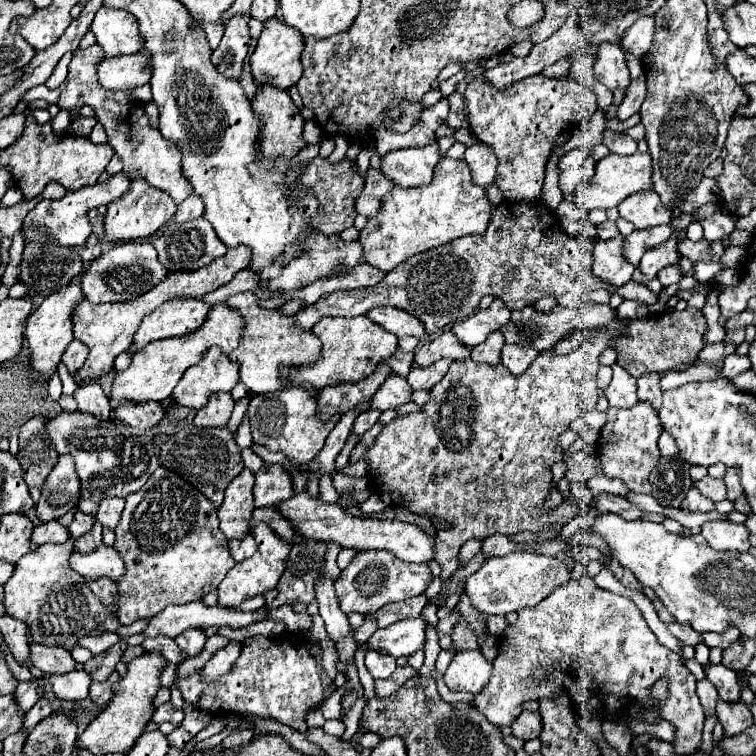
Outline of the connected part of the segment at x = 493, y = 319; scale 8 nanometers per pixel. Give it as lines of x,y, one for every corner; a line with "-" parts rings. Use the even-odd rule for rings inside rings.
495,299
487,309
475,311
471,317
463,319
461,323
453,325
453,335
463,343
465,347
475,347
479,345
489,333
501,329
509,321
511,311
501,303
501,299

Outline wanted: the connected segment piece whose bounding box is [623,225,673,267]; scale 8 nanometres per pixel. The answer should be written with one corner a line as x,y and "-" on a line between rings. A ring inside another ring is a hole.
659,225
659,227
651,227
647,231
633,231
629,237
625,237
623,241
623,257
631,263
631,265
639,265
641,255
651,249
657,247
659,243
667,241
669,235
673,233
673,229
669,225

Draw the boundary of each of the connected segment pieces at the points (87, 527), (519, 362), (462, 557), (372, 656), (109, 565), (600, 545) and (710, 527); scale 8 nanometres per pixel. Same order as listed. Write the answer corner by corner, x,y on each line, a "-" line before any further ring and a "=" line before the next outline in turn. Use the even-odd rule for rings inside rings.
77,511
75,515
73,515
73,521
71,521
71,525
67,527
69,529
69,533
71,535
75,535
75,539
77,537
81,537
81,535
85,535
87,531
91,531
91,527
93,527
93,517
91,515
83,515
81,511
=
505,345
501,351
501,363
507,367
513,375
523,375
525,369
535,361
539,353
533,347
521,347
521,345
=
472,539
460,548
458,559
461,565
467,564
479,552
481,543
482,540
=
375,650
366,653
364,662
373,679
387,679
395,671
395,659
=
99,545
91,553
79,553
73,549
69,557
69,565
73,567
73,571
77,571
81,577
89,581
95,581
101,577
119,579
119,575
123,575
123,559
109,545
=
578,531
569,537
567,542
572,544
572,546
579,544
594,546
598,548
605,556
611,557
611,551
609,551
609,547
607,547
605,541
603,541
603,539
601,539
598,535
593,535
593,533
=
731,521
703,523
701,535
715,551
747,551
751,547
749,531
745,529
745,525

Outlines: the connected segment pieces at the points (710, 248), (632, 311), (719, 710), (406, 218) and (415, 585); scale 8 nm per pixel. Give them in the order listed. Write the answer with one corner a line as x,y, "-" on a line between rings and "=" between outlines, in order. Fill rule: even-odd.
689,239
679,241
681,257
691,259
693,263
719,259
724,254
724,251
721,241
707,241
707,239
703,239
703,241
689,241
=
625,300
619,307
617,307
617,315
618,319
625,320
629,318
634,318
636,314
636,310
639,307
646,306
643,303
640,303
638,301
629,301
=
717,699
715,713
717,713
717,719
723,725
727,737
733,737
733,735
737,735
737,733
741,733
753,725
751,711
743,701
727,703
723,699
=
445,157
437,163
429,185
415,189
395,185
381,199
379,213
359,231
363,257
369,265
387,273
415,253
445,245
465,235
483,233
489,225
489,215
491,203
487,201
485,189
471,181
471,171
465,159
=
367,549
357,551
353,561
347,569
341,571
341,575
335,579
335,589
339,595
339,603
343,613
375,613
379,607
395,601
405,601
415,595
423,595
429,587
433,575
427,567
427,563
403,563
393,553
385,549

